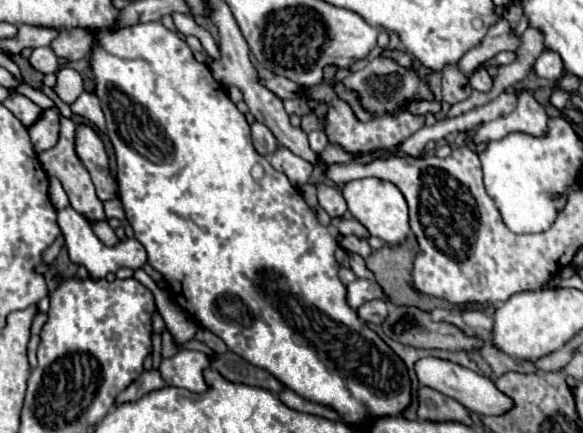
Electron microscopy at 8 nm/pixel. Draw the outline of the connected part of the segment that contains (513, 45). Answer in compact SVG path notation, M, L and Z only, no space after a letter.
M501 19L499 23L495 23L489 33L485 35L485 39L481 41L479 47L471 49L469 53L463 55L463 59L459 61L459 69L467 75L473 73L475 67L479 67L483 61L487 61L489 57L497 55L499 51L515 51L521 45L521 35L515 33L515 29L511 27L511 23L507 19Z

